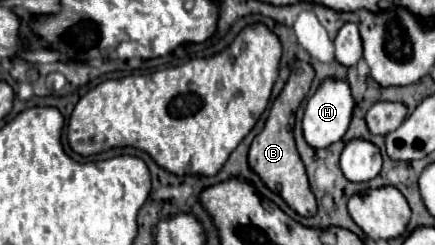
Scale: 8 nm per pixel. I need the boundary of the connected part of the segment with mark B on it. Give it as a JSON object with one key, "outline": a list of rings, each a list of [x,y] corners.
{"outline":[[[297,59],[291,67],[291,75],[289,75],[283,91],[273,101],[273,107],[269,111],[269,117],[267,117],[263,131],[253,139],[251,149],[249,149],[251,169],[263,179],[263,183],[267,183],[269,189],[273,189],[273,191],[277,189],[279,195],[285,199],[285,203],[303,217],[311,217],[317,213],[317,201],[315,201],[315,195],[309,187],[305,165],[295,149],[293,123],[295,123],[295,111],[301,105],[301,101],[305,99],[305,95],[311,87],[311,81],[313,81],[313,67],[307,61]]]}

